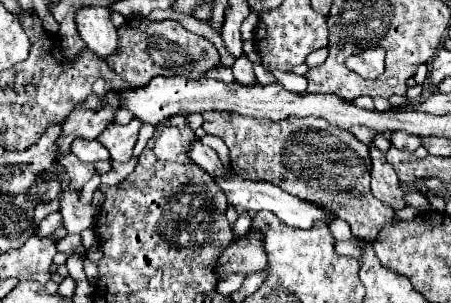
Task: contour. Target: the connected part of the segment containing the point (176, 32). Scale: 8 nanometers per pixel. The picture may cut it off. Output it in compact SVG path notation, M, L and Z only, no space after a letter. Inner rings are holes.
M130 18L118 28L120 34L120 54L116 58L108 58L110 70L114 70L126 86L146 86L152 78L164 76L188 76L188 78L202 78L208 70L220 66L220 56L212 42L206 38L188 32L180 26L180 22L164 20L152 22L148 18Z

